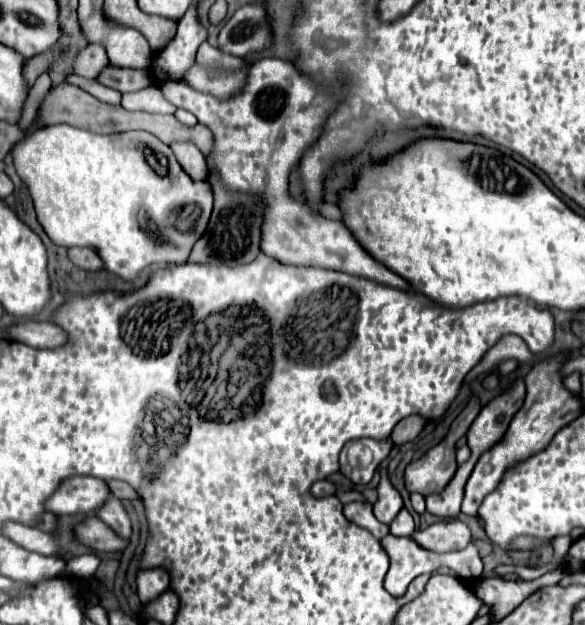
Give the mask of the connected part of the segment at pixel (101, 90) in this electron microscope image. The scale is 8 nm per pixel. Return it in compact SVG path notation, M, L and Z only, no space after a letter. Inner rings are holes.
M69 75L66 81L70 84L77 85L83 90L93 95L100 101L105 101L105 103L111 103L111 105L121 105L121 93L119 91L113 91L109 89L95 79L87 79L77 75Z

